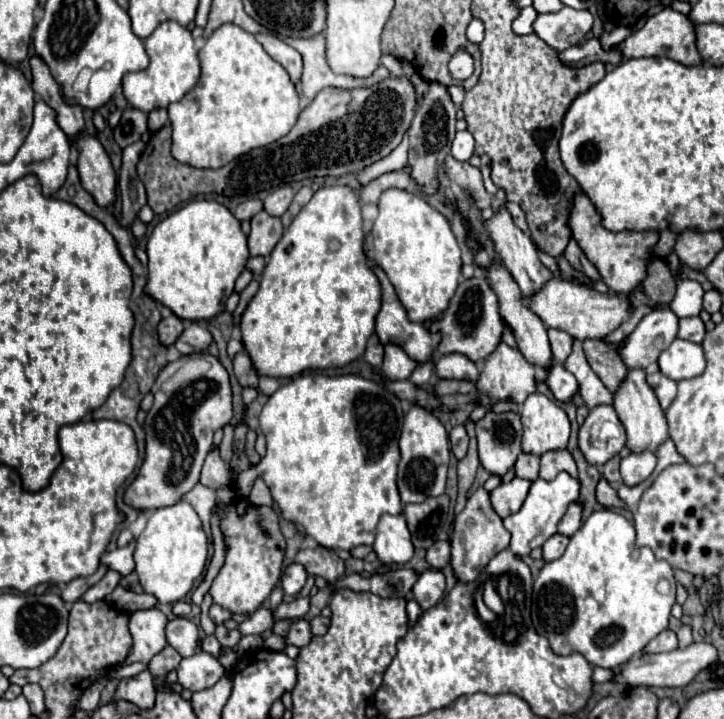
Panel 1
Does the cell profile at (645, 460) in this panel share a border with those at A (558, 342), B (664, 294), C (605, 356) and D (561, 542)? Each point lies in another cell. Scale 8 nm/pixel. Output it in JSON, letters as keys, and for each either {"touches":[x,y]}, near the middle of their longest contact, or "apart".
{"A":"apart","B":"apart","C":"apart","D":"apart"}

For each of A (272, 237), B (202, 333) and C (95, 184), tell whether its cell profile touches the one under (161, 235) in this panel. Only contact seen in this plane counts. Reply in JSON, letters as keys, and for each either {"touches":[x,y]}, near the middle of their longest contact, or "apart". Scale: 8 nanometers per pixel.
{"A":{"touches":[247,247]},"B":{"touches":[195,320]},"C":"apart"}

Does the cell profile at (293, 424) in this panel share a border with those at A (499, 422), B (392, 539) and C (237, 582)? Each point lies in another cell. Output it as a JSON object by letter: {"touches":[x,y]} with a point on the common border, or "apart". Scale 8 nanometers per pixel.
{"A":"apart","B":{"touches":[378,521]},"C":{"touches":[238,513]}}

